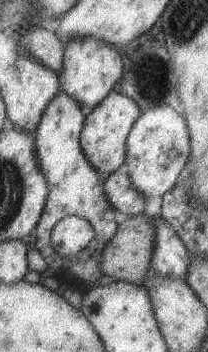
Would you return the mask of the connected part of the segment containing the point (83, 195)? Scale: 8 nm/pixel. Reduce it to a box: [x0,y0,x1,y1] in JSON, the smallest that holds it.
[34,90,117,287]

